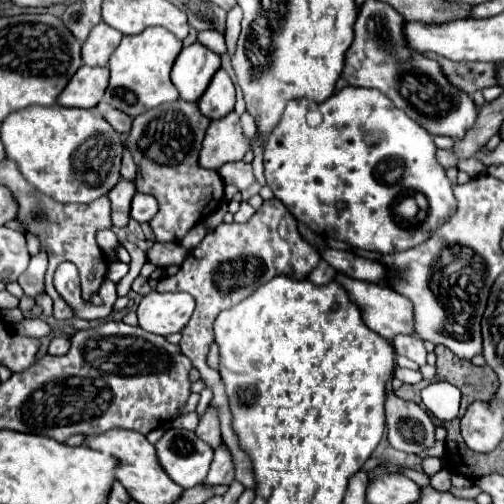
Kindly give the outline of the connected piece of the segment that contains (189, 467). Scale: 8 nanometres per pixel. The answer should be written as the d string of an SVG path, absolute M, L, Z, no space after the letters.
M183 428L167 430L155 444L155 450L161 468L185 490L203 482L213 460L213 450Z

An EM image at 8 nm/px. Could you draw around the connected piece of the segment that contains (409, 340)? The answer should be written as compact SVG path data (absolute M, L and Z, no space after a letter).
M399 334L399 336L393 338L393 346L395 346L397 354L403 354L403 356L411 358L411 360L417 362L419 366L425 364L427 352L425 352L423 340L419 340L417 336L403 336L403 334Z

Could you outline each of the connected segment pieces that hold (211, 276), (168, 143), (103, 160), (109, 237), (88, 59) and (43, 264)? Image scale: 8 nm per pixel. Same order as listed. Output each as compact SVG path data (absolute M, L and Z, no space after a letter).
M277 198L263 202L261 210L253 214L247 224L219 224L213 234L205 236L199 246L195 246L185 262L181 264L175 276L167 276L159 280L159 292L187 292L195 298L197 306L189 320L189 324L181 330L181 352L191 360L193 368L199 370L205 388L213 392L211 406L217 408L220 419L221 436L231 452L235 465L235 479L245 488L254 488L254 474L249 457L239 449L237 435L232 428L232 416L229 411L228 398L225 396L225 386L219 382L219 372L211 370L205 362L209 346L213 344L213 322L221 310L227 310L239 304L243 298L251 296L263 282L269 282L273 276L285 274L297 280L303 280L311 274L311 270L319 264L317 250L305 242L297 230L297 220L285 208L285 204Z
M185 100L161 104L133 120L125 144L137 164L137 192L151 194L159 202L159 212L149 222L159 242L179 242L221 204L221 176L197 164L207 126L209 120L199 112L197 104Z
M59 104L27 106L3 120L1 140L7 158L19 164L25 180L57 202L89 204L105 196L121 178L121 138L95 110L65 108Z
M104 229L97 232L96 240L102 249L107 259L111 262L118 261L115 254L115 247L118 244L118 239L111 229Z
M97 24L83 44L83 62L87 66L107 66L109 56L115 52L121 38L123 34L119 34L109 24Z
M41 250L37 256L31 258L29 268L27 268L27 270L19 276L19 280L17 280L27 296L35 298L39 292L45 292L45 286L43 286L45 268L47 268L47 254Z

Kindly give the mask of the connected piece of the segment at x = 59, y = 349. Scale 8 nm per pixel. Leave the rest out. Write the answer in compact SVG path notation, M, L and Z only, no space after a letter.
M55 336L55 338L51 340L49 354L57 354L57 356L61 356L61 354L67 354L67 352L69 352L69 340L67 340L65 336Z

